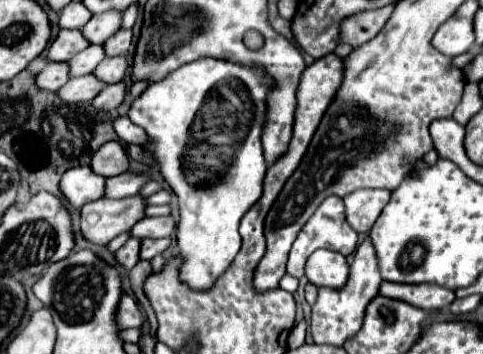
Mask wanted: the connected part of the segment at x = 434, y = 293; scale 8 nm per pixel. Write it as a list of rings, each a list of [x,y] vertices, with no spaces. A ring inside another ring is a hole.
[[[382,281],[380,295],[408,301],[426,311],[444,309],[456,299],[454,291],[448,291],[438,285],[402,285],[402,283],[392,283],[392,281]]]

